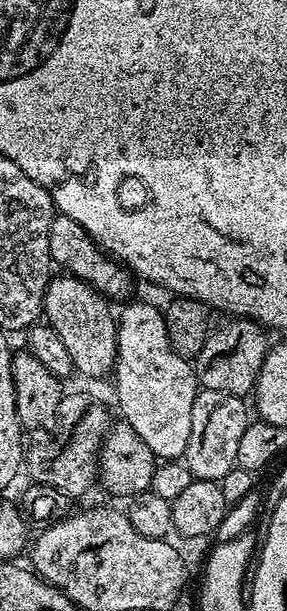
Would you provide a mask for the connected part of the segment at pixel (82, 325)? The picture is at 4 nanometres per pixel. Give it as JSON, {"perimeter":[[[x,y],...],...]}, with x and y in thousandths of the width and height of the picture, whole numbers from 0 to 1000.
{"perimeter":[[[237,447],[202,452],[202,457],[199,452],[174,455],[171,470],[157,475],[153,520],[167,534],[206,545],[220,565],[233,565],[258,609],[286,607],[352,620],[376,607],[383,612],[408,592],[408,524],[387,516],[380,522],[383,498],[359,493],[359,484],[328,470]]]}

